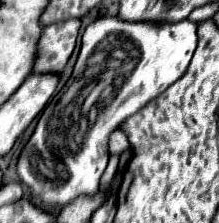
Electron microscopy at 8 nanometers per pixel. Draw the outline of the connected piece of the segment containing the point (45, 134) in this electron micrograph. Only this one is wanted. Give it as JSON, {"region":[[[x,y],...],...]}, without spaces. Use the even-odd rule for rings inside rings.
{"region":[[[101,17],[83,33],[83,45],[73,75],[59,95],[55,95],[39,117],[35,133],[21,151],[17,173],[21,181],[43,201],[43,207],[65,207],[79,195],[97,193],[99,179],[109,159],[109,135],[131,115],[141,111],[149,101],[159,97],[169,85],[183,77],[197,49],[197,23],[185,19],[173,25],[127,23],[119,17]]]}

